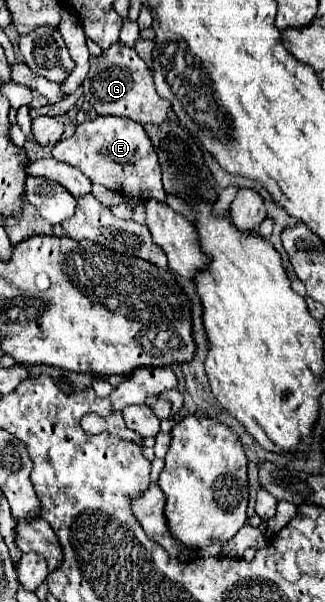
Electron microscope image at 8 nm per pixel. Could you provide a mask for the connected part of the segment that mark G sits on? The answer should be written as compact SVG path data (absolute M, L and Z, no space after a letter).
M114 43L100 57L90 57L90 71L84 81L84 97L98 115L120 115L138 121L140 125L160 125L168 119L172 105L164 101L154 87L152 71L132 47Z

